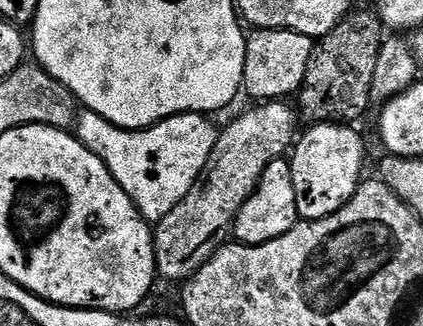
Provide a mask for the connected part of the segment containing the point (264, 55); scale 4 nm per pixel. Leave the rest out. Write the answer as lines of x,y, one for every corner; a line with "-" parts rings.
254,29
246,38
246,54
244,55
245,96
255,97
258,103
289,98
302,88
308,63
312,59
315,38
300,35
287,29

